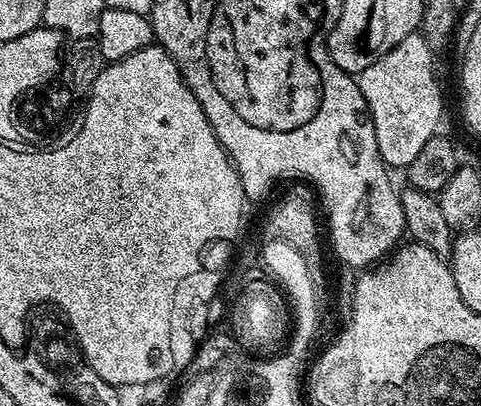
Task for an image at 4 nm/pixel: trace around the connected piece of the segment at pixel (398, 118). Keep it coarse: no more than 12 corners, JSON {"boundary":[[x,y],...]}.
{"boundary":[[416,31],[358,73],[377,150],[406,170],[440,131],[437,60]]}

